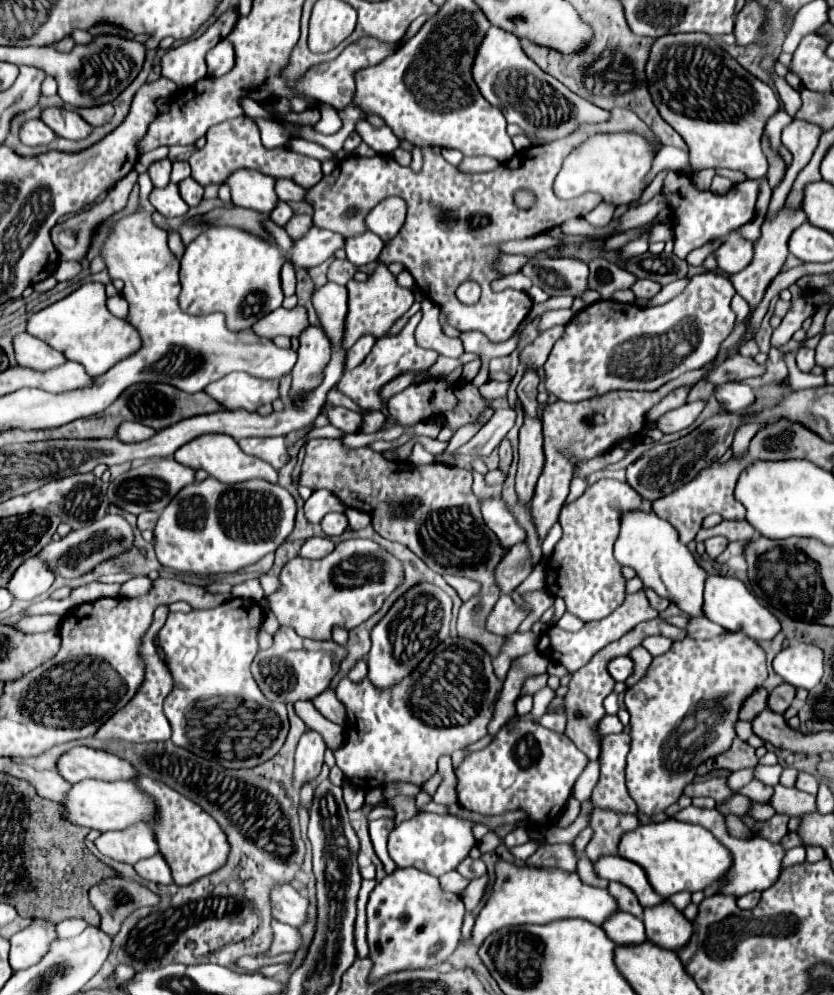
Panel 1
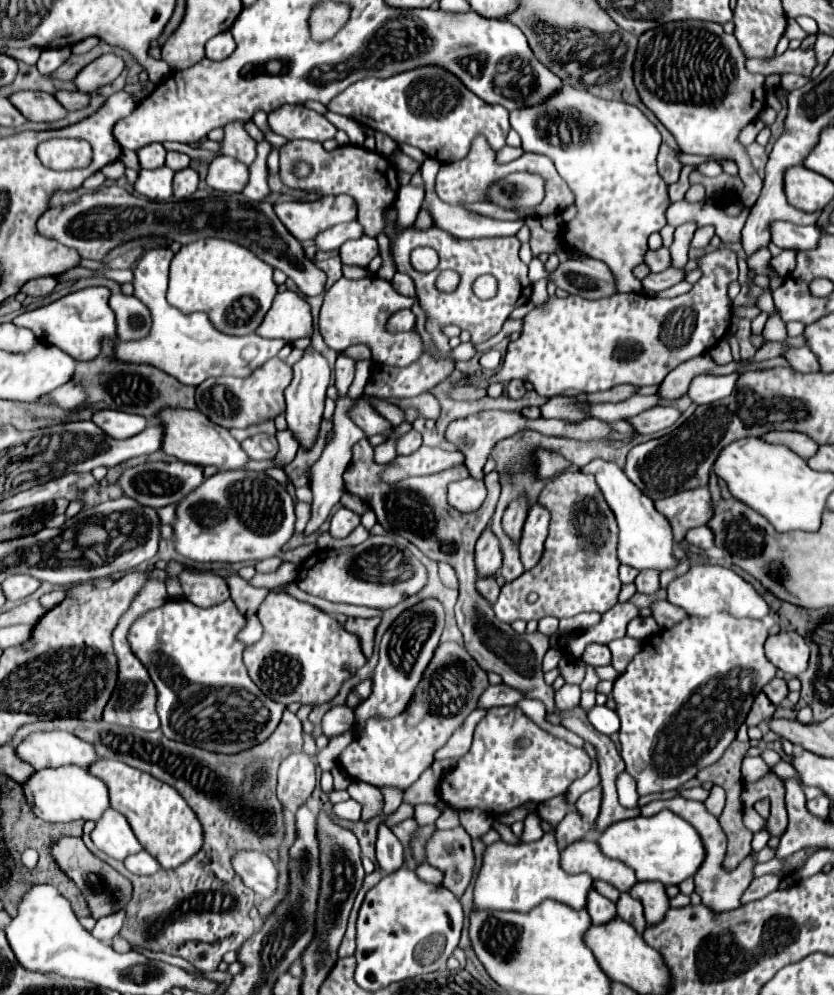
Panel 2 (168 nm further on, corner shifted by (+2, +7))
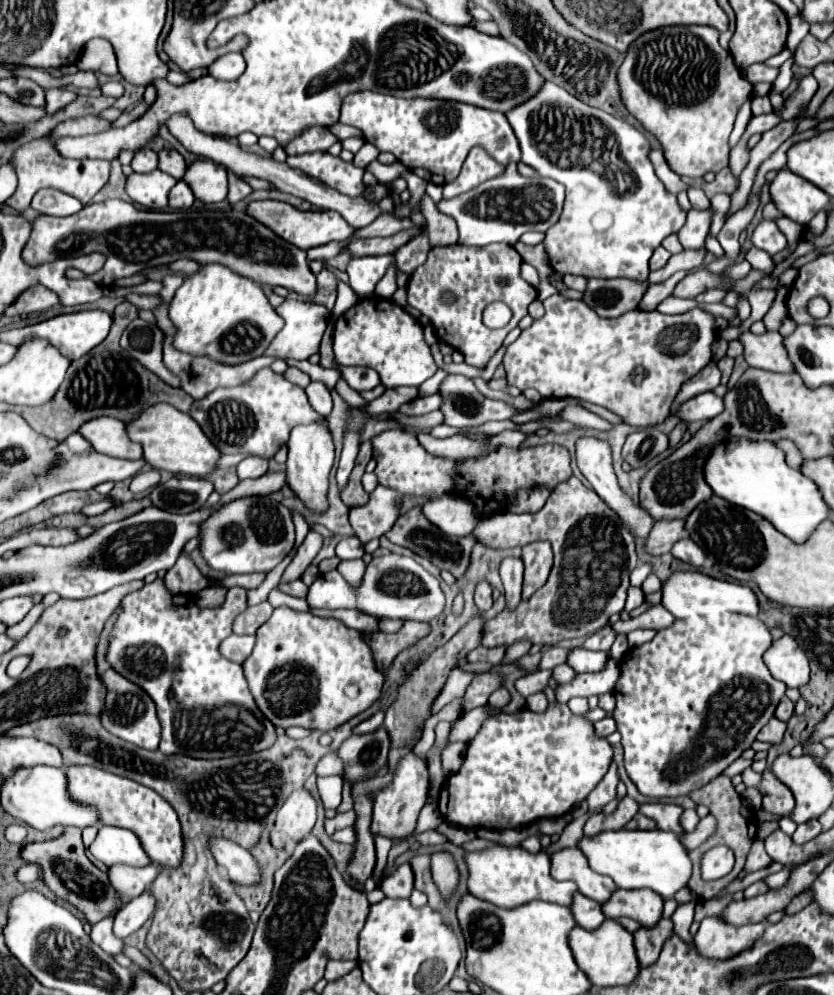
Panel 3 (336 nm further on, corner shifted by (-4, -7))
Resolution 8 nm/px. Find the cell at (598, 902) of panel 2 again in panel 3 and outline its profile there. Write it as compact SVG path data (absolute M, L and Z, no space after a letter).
M576 893L576 895L572 897L572 907L570 907L570 911L572 911L572 917L576 919L576 923L578 923L582 929L588 929L588 931L600 927L602 921L606 919L604 913L602 913L602 905L596 903L594 899L588 899L588 897L580 895L580 893Z

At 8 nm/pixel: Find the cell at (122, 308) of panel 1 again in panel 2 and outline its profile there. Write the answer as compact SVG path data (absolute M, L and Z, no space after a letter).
M116 293L110 297L110 307L116 315L118 325L118 339L130 341L130 339L142 339L148 335L150 329L150 313L144 303L140 303L136 297L128 297L124 293Z

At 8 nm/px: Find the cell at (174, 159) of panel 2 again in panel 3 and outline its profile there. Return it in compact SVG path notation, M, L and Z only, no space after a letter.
M162 149L158 151L158 169L172 175L174 179L182 179L186 171L186 163L176 149Z

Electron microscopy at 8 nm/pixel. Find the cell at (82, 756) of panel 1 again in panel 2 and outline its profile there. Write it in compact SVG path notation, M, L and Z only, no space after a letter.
M66 731L32 733L22 741L16 753L18 757L22 757L22 761L34 765L34 769L62 765L78 765L82 769L88 769L98 761L98 755L88 741L82 741Z

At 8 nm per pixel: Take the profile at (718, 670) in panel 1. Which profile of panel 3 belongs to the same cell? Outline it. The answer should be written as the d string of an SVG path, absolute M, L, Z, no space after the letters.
M728 613L720 617L676 619L672 627L660 629L652 641L632 647L624 655L614 687L616 709L612 717L622 735L626 773L642 795L654 799L688 795L716 779L754 743L786 691L786 685L772 679L762 661L770 643L770 631L758 617Z

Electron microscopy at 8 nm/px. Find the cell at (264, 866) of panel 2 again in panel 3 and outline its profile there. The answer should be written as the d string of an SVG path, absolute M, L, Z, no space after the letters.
M224 837L208 839L208 849L212 849L212 857L222 869L226 869L232 881L240 885L252 885L260 881L260 869L248 849Z

